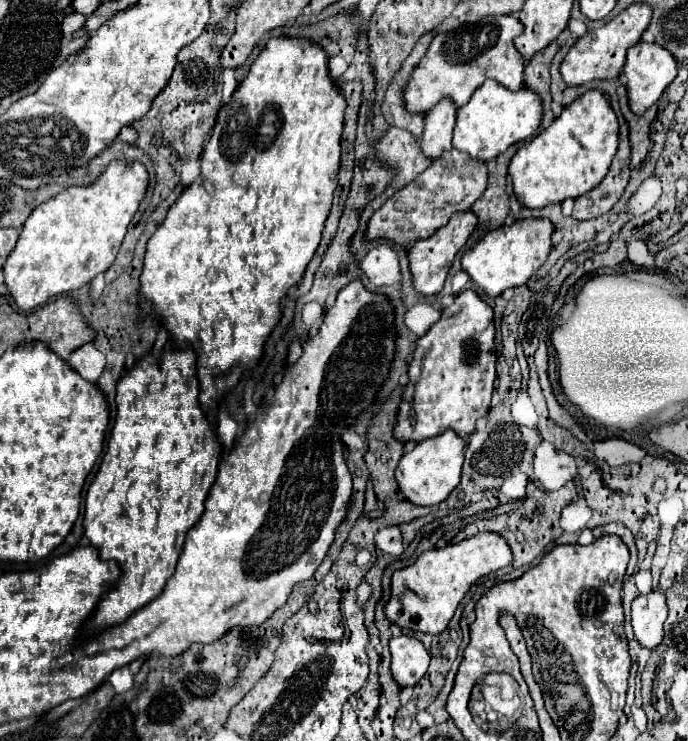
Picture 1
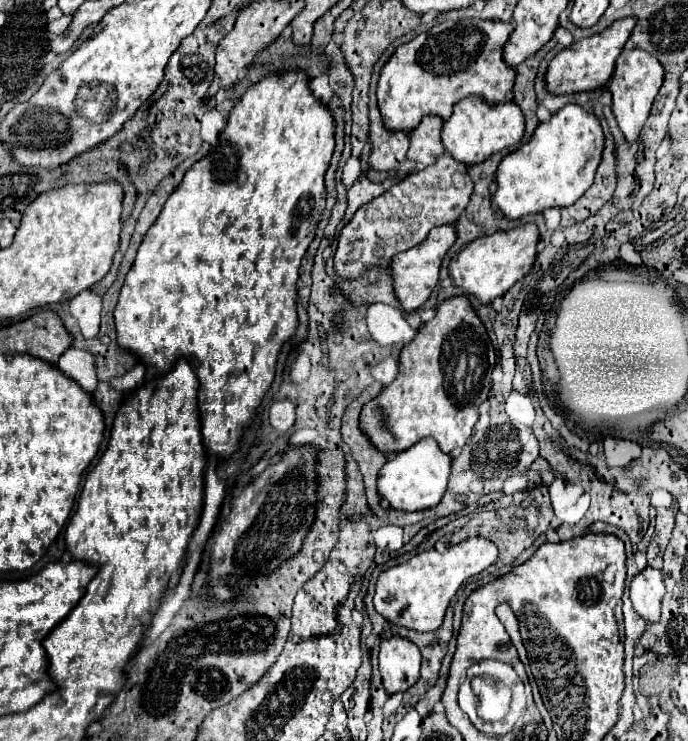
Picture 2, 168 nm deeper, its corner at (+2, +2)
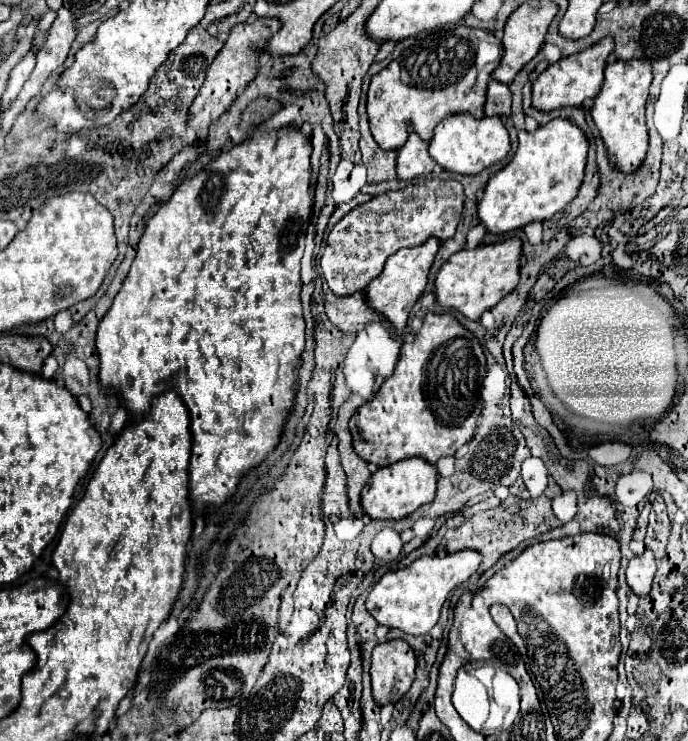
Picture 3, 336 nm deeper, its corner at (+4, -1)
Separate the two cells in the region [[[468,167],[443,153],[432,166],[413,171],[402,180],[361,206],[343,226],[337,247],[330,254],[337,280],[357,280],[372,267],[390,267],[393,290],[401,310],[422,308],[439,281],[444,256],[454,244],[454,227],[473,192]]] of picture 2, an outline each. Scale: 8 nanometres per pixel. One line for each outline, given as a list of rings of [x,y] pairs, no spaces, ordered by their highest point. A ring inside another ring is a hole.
[[[443,153],[432,166],[413,171],[402,180],[361,206],[343,226],[337,247],[330,254],[337,280],[357,280],[372,267],[390,267],[395,254],[418,246],[432,228],[454,225],[469,205],[473,192],[468,167]]]
[[[454,225],[438,226],[430,230],[428,238],[425,238],[425,241],[420,245],[395,254],[392,258],[390,272],[393,277],[393,290],[404,313],[414,312],[426,303],[439,281],[439,268],[442,260],[448,250],[452,248],[456,238],[457,233]]]

